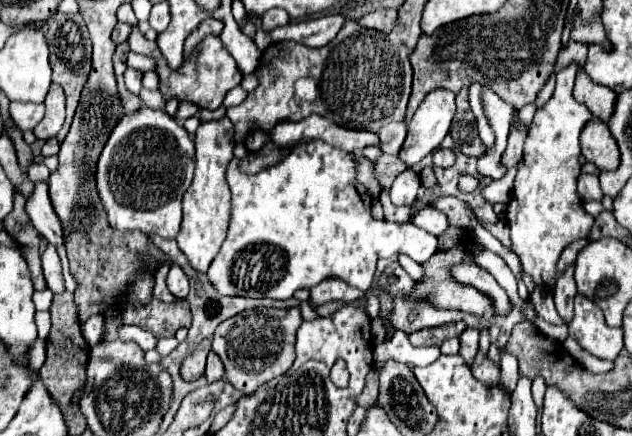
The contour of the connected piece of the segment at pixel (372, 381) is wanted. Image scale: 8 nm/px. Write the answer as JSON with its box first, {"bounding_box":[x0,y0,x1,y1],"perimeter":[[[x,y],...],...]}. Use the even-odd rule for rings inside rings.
{"bounding_box":[358,368,379,407],"perimeter":[[[373,368],[366,377],[364,390],[358,396],[358,406],[369,407],[374,404],[379,394],[379,373]]]}

